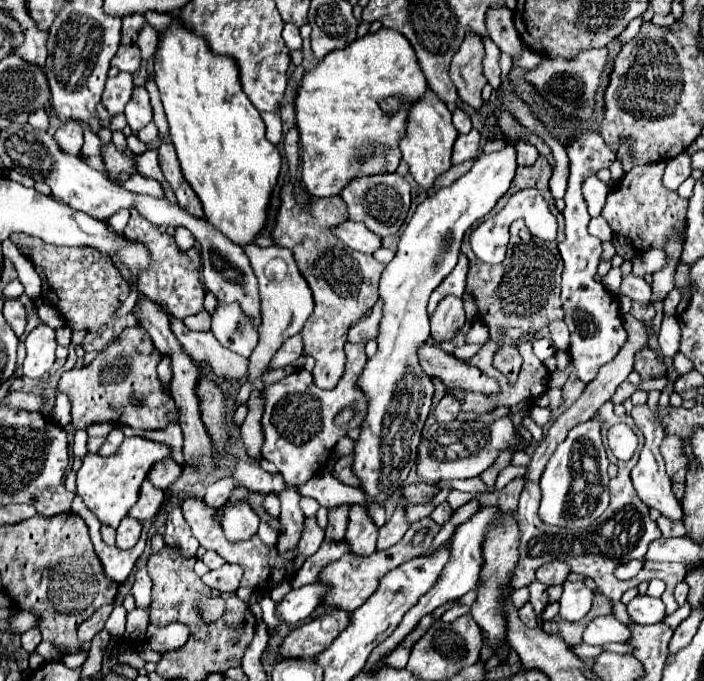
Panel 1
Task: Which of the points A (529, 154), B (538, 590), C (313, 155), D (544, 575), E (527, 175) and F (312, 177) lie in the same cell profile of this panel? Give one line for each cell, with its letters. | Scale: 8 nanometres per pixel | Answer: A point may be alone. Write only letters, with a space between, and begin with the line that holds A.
A
B
C F
D
E

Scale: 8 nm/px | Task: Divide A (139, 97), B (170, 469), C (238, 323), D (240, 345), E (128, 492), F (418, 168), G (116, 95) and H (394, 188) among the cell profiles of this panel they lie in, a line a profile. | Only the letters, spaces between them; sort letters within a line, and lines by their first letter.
A
B
C D
E
F
G
H

